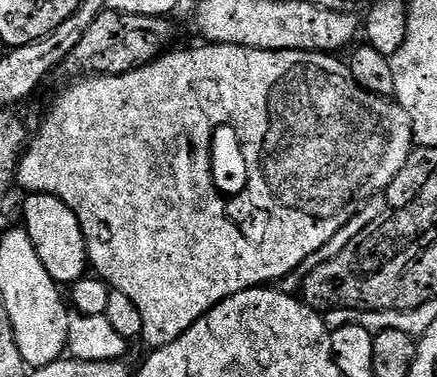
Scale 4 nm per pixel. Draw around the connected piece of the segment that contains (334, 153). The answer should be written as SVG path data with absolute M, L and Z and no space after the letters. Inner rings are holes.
M209 43L199 44L199 49L186 49L183 53L174 53L175 51L167 51L162 54L156 61L150 62L149 65L133 69L130 73L123 73L120 77L108 77L105 75L90 75L85 79L75 80L70 83L70 86L55 99L50 105L50 110L46 113L46 118L38 125L38 134L29 138L26 152L22 154L22 163L18 167L18 175L16 178L19 186L23 185L26 188L27 194L32 193L47 193L56 199L60 199L67 205L69 209L74 212L76 219L80 219L80 227L84 231L84 239L86 240L86 250L90 256L90 265L93 272L101 277L111 290L116 293L123 293L128 295L128 299L132 299L132 303L136 303L136 311L140 311L140 319L142 320L142 336L143 342L147 341L150 344L151 350L163 349L168 343L172 343L176 339L180 339L180 335L184 335L184 331L188 331L188 327L192 327L192 323L196 323L208 312L212 307L216 307L224 299L228 299L232 295L236 295L245 289L257 289L259 287L269 286L271 283L278 283L281 277L289 275L293 269L302 269L305 266L308 255L312 255L316 251L320 251L320 247L324 247L324 243L328 243L328 239L332 239L332 235L336 235L336 231L340 231L351 219L355 217L358 212L365 207L376 196L385 194L386 188L396 179L396 175L400 175L400 171L404 171L404 167L408 163L410 154L416 148L414 140L414 132L412 131L412 119L408 119L408 111L404 111L404 107L399 105L397 100L390 97L381 97L379 93L369 93L364 87L360 87L360 83L356 83L356 79L350 73L350 66L345 60L337 61L337 56L328 53L309 53L303 49L285 49L284 51L264 51L263 49L249 49L248 47L240 47L239 45L211 45ZM218 131L224 131L224 135L230 135L230 143L242 143L240 155L244 159L246 165L246 190L242 201L245 204L250 204L250 225L248 224L248 236L252 243L252 248L256 249L260 255L264 255L264 259L272 259L270 265L266 261L266 265L250 265L248 267L248 275L240 275L238 283L236 279L226 279L220 277L218 273L218 201L220 195L218 194L218 183L214 179L214 163L216 160L216 134ZM270 213L270 221L262 221Z

